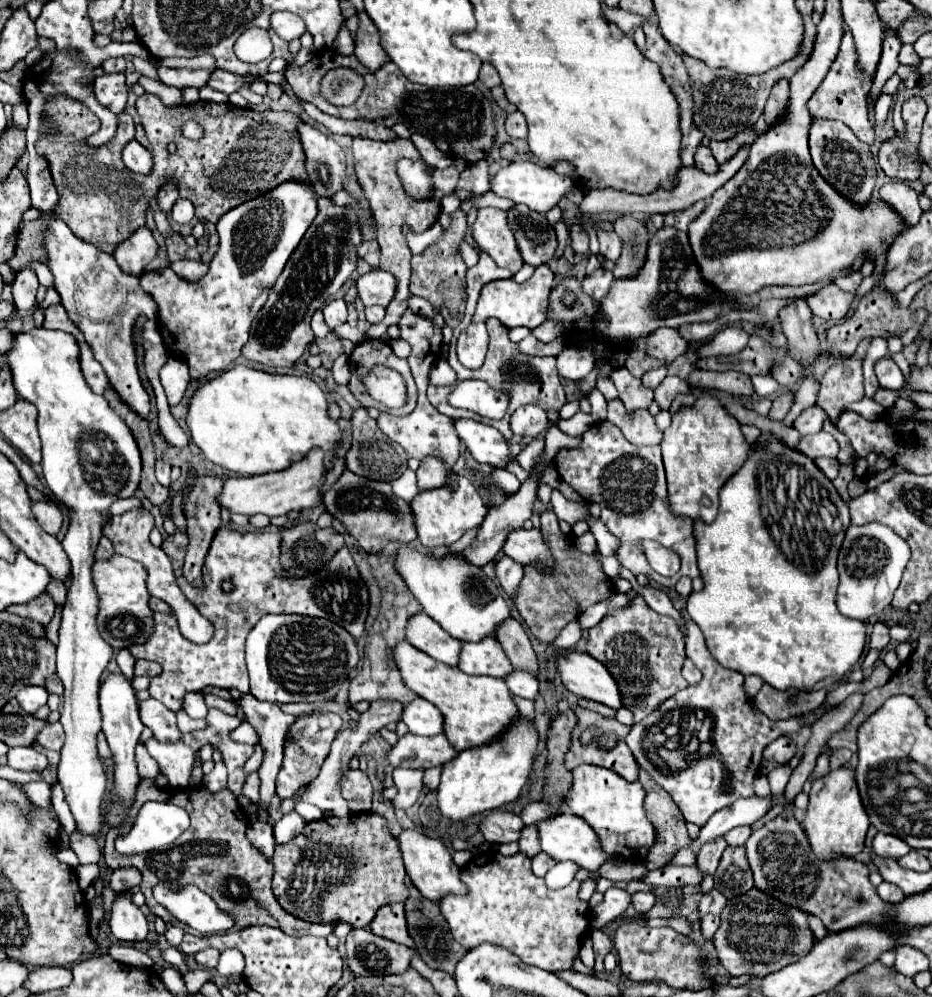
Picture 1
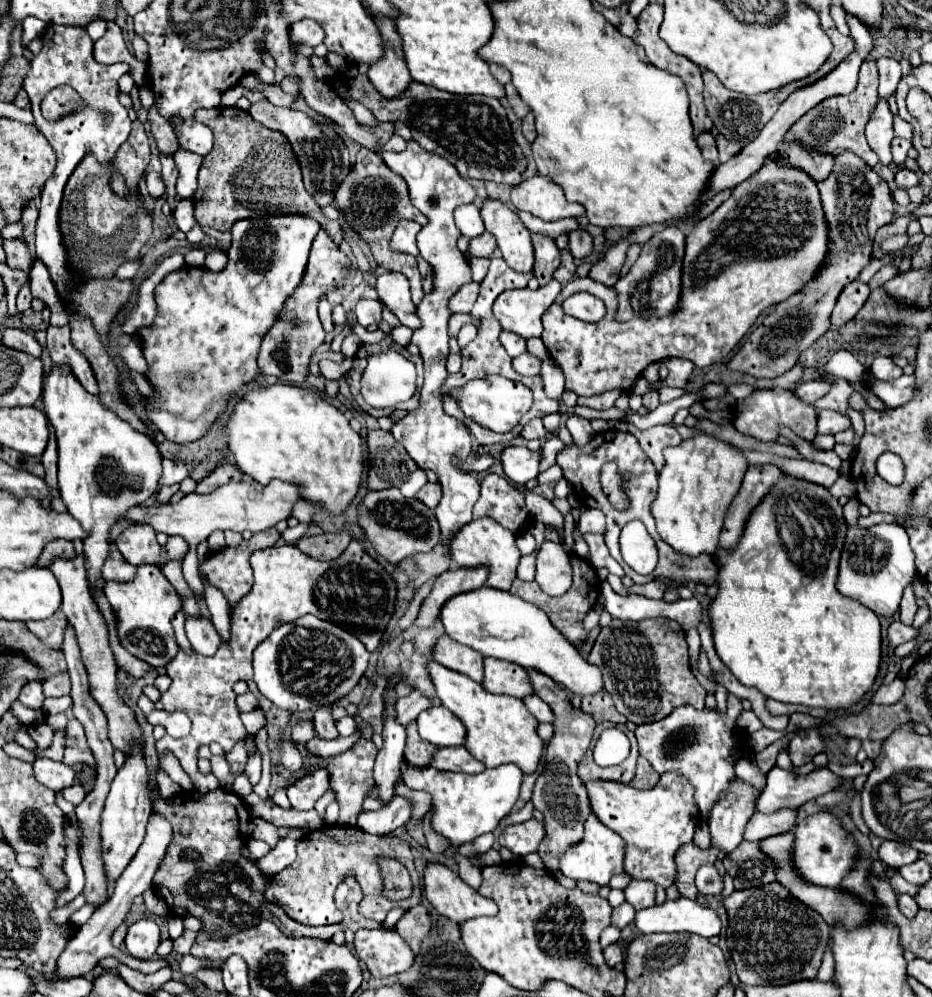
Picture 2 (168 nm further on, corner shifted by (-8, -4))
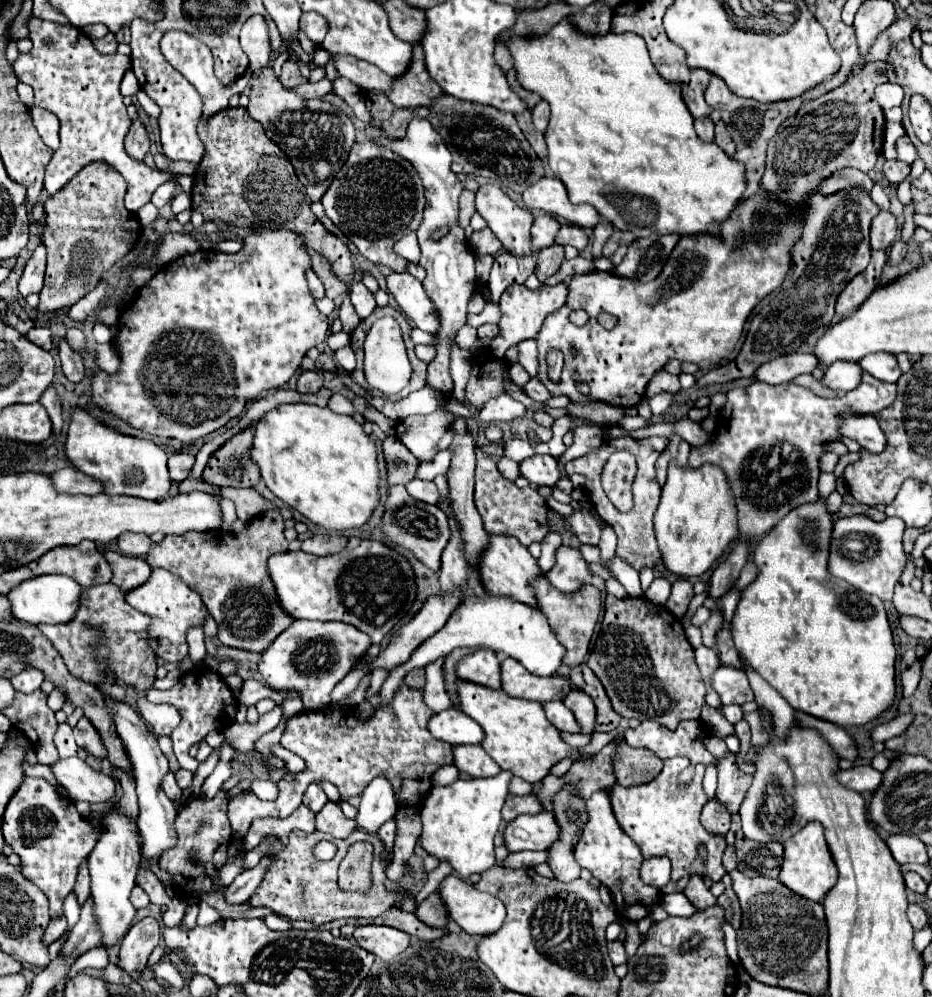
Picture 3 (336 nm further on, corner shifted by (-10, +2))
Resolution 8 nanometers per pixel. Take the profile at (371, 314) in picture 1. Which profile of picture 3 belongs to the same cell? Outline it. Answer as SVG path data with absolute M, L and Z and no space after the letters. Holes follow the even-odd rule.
M355 282L351 288L351 302L355 306L355 312L363 318L367 318L375 310L375 296L369 292L361 282Z

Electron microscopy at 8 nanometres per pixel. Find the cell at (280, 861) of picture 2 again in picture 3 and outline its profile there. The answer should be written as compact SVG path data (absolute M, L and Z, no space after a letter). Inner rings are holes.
M263 858L257 868L241 872L241 874L231 882L231 886L225 888L225 900L227 900L229 904L243 904L243 902L247 902L247 898L249 898L249 896L255 892L255 888L259 886L259 882L261 882L261 878L263 878L263 874L265 874L265 870L267 870L269 864L271 864L271 860L269 860L269 858Z

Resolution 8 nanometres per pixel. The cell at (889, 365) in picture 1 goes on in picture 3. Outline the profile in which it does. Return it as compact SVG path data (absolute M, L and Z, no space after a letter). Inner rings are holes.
M885 352L871 354L871 356L865 356L859 364L867 374L871 374L883 382L897 382L901 376L897 358L893 354L885 354Z

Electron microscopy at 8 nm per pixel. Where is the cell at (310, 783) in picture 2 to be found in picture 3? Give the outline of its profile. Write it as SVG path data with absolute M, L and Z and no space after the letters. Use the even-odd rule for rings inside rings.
M311 784L303 796L303 804L309 806L317 814L327 804L327 796L323 794L323 790L317 784Z

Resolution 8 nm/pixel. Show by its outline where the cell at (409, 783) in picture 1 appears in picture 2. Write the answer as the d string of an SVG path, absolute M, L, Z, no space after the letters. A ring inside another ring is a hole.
M393 796L391 802L381 810L361 810L357 816L357 826L369 830L369 834L391 834L393 830L405 826L411 818L413 804L403 796Z

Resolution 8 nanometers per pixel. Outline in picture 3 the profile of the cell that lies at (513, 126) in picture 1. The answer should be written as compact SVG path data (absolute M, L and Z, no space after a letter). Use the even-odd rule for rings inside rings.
M541 100L541 102L531 110L531 114L533 114L533 124L535 124L535 128L537 128L537 130L545 130L547 124L549 124L549 104L547 104L545 100Z

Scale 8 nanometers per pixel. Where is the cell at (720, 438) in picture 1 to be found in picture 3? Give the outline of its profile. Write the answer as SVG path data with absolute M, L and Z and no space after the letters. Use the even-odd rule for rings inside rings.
M671 464L667 482L661 492L661 502L655 512L655 534L657 534L657 544L661 550L661 560L671 574L681 576L681 578L691 578L691 576L701 576L707 570L711 570L713 564L727 552L729 544L739 538L737 508L735 508L735 502L731 500L731 492L729 492L723 470L713 464L703 464L697 470L689 466L679 468Z

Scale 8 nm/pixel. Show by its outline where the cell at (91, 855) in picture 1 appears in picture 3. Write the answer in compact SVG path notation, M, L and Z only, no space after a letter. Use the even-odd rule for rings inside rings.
M87 900L85 906L81 908L81 918L79 922L75 924L75 928L71 930L69 938L65 940L63 948L59 950L61 956L69 956L69 954L75 954L77 958L81 954L85 954L87 950L95 948L101 940L101 934L99 934L99 928L97 928L97 922L95 922L95 916L93 916L93 902Z

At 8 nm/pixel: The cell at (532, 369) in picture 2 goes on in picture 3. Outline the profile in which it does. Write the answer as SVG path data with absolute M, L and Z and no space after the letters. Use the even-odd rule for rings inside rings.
M511 364L511 366L509 366L509 378L511 378L511 382L517 384L517 386L525 386L525 384L529 382L529 376L527 376L527 372L523 370L521 364Z

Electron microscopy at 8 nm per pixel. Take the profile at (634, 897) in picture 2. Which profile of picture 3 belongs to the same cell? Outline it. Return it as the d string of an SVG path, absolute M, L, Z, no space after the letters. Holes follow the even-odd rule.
M647 858L641 866L641 880L645 884L663 888L669 882L671 862L667 858Z

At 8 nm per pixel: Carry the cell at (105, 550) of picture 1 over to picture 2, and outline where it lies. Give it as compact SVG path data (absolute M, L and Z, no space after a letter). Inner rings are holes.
M113 550L103 566L103 578L105 580L115 580L115 582L129 582L135 576L135 568L125 562L125 558L121 556L121 552Z

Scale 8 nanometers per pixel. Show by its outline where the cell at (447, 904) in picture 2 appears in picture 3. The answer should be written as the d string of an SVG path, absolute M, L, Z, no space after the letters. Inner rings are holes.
M447 876L439 892L449 910L449 916L471 936L491 936L505 920L505 906L487 892L475 890L469 882Z

